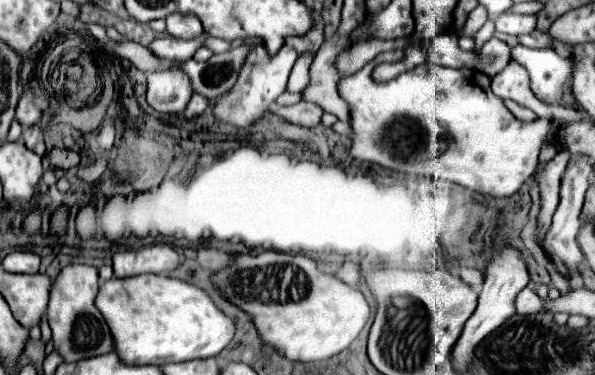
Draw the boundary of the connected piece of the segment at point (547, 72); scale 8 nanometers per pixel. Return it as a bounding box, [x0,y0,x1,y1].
[511,46,575,104]

